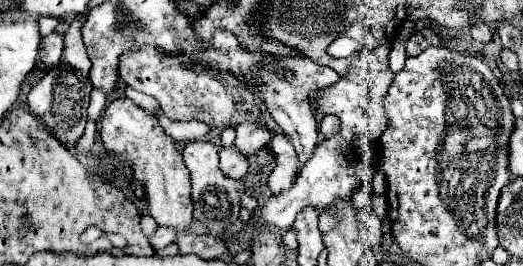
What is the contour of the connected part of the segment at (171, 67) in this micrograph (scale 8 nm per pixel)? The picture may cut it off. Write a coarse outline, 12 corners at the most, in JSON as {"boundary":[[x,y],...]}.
{"boundary":[[157,47],[125,53],[119,77],[171,121],[229,127],[221,81]]}

